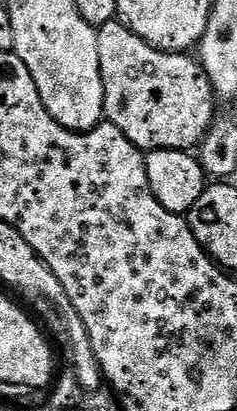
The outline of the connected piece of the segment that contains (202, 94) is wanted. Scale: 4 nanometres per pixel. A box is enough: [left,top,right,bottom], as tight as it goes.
[97,20,217,152]

